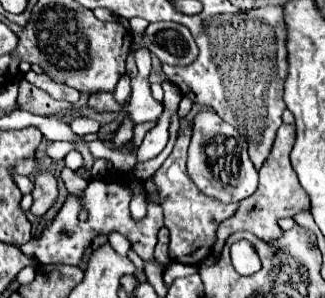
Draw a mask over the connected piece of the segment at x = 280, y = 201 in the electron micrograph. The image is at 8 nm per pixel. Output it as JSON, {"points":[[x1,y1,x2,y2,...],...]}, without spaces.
{"points":[[283,123,277,129,277,137,275,137,275,143,273,143,273,149,271,149,267,161,259,169,259,187,257,187,257,191,251,197,241,201,241,207,235,213,235,217,231,217,231,219,227,219,219,225,217,243,213,245,215,253,219,253,223,249,227,237,235,231,251,231,259,239,271,243,271,241,279,239,281,233,283,233,277,225,277,221,281,217,293,217,301,209,309,209,309,197,303,191,303,187,299,185,299,179,297,179,297,175,295,175,295,171,289,163,289,153,293,149,293,143,295,143,295,125,285,125]]}

